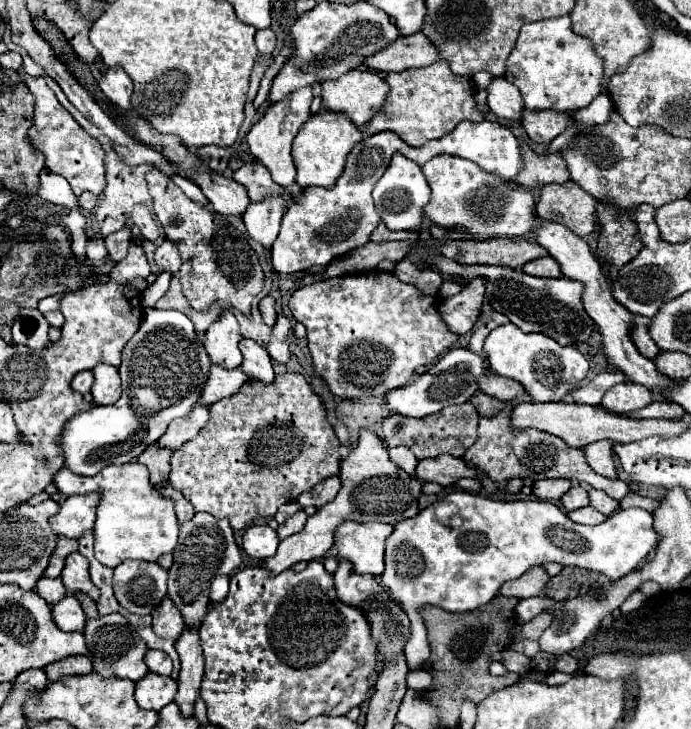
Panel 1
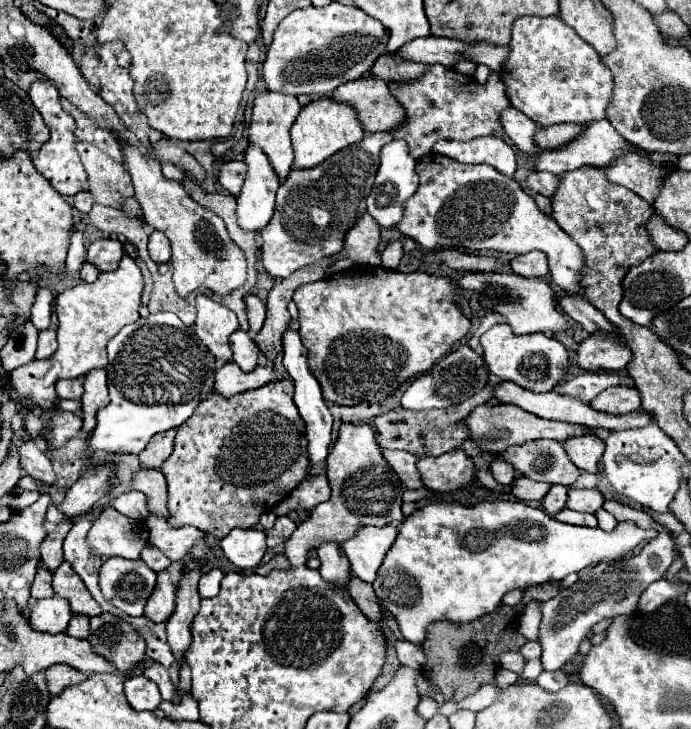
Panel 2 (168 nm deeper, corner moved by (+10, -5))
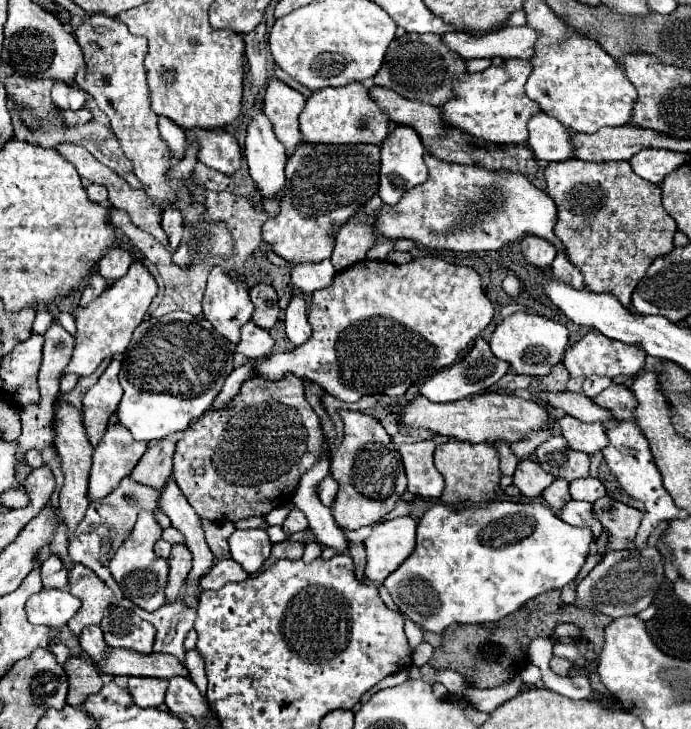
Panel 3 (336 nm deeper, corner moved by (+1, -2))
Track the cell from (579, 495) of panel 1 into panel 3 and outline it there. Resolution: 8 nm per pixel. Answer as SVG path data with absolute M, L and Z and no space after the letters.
M555 478L543 492L543 498L545 502L553 508L553 510L561 510L565 506L565 502L571 500L569 496L569 482L567 480L561 480L561 478Z

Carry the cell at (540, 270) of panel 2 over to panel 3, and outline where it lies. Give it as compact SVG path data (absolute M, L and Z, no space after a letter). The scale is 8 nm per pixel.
M523 238L521 240L521 250L523 256L527 258L529 264L533 264L535 268L549 268L549 264L553 262L557 250L551 242L545 242L543 238Z

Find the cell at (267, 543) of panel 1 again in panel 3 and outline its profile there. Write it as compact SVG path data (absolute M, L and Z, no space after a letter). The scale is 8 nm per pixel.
M263 528L235 530L229 536L229 546L231 558L241 564L247 574L255 574L269 556L271 540Z

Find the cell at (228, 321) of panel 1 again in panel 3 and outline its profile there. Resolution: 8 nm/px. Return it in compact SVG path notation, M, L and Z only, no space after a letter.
M219 266L211 268L207 290L203 296L203 316L229 342L239 342L239 328L251 320L253 302L249 298L247 280L231 278Z

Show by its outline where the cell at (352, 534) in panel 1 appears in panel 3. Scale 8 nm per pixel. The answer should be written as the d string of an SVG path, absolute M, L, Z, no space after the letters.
M411 516L377 522L371 536L365 540L367 568L365 576L373 582L383 582L395 572L415 550L417 522Z

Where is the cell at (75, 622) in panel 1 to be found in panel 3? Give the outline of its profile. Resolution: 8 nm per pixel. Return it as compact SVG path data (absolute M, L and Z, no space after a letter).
M47 590L33 594L25 604L25 614L31 624L43 624L49 628L63 628L79 610L81 602L67 590Z

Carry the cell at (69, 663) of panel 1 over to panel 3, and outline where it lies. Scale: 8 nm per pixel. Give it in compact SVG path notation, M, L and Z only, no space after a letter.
M71 656L65 662L65 672L69 678L67 704L71 706L81 706L87 696L97 694L103 686L103 678L89 656Z

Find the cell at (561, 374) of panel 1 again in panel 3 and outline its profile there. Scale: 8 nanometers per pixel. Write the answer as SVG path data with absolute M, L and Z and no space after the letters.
M515 312L495 326L489 344L493 354L501 360L507 360L517 374L529 374L535 378L549 374L549 370L563 360L563 354L569 346L569 332L563 324L551 318L533 312Z

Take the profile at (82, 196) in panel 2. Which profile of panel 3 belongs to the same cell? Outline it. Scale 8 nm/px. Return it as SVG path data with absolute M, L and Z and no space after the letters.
M91 184L87 188L87 194L89 194L89 200L91 202L97 202L97 204L107 204L107 188L101 186L101 184Z

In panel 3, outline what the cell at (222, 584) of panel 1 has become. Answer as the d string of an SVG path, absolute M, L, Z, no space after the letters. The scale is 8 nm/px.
M217 560L213 564L213 568L209 570L209 574L205 574L205 578L201 578L201 588L203 590L219 590L229 582L239 582L239 580L247 580L249 574L233 560Z

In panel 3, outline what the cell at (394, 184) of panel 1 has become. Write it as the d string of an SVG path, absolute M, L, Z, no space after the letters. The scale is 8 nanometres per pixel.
M395 126L393 132L381 142L381 170L379 170L379 196L385 204L397 204L409 190L427 180L427 166L423 162L425 146L411 126Z

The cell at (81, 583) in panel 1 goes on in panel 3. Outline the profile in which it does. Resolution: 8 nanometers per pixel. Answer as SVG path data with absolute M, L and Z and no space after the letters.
M75 564L75 568L69 572L69 592L81 600L79 612L67 622L69 630L79 636L85 626L99 624L101 618L105 618L113 606L117 606L115 594L93 574L93 570Z

